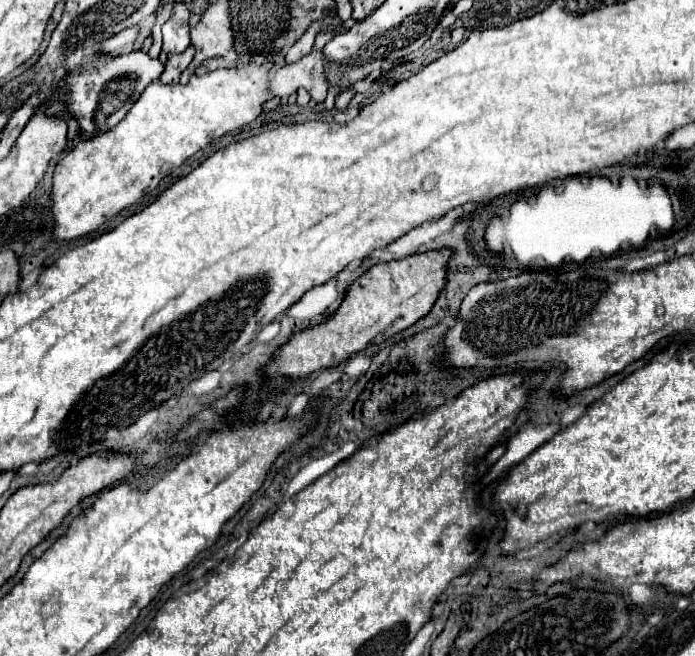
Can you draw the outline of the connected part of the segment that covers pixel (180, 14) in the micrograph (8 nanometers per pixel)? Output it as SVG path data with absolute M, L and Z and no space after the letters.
M173 3L173 15L163 23L163 53L183 53L191 45L187 19L185 3Z

